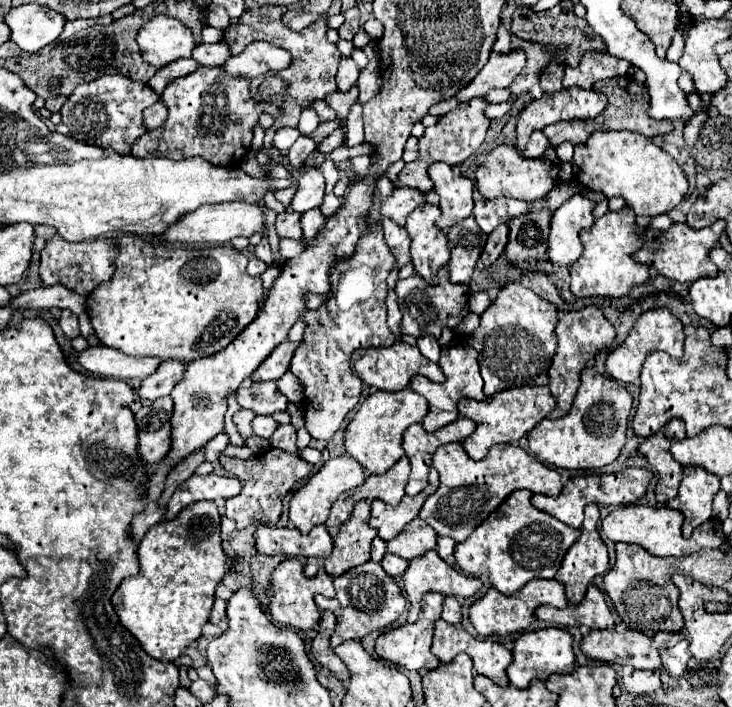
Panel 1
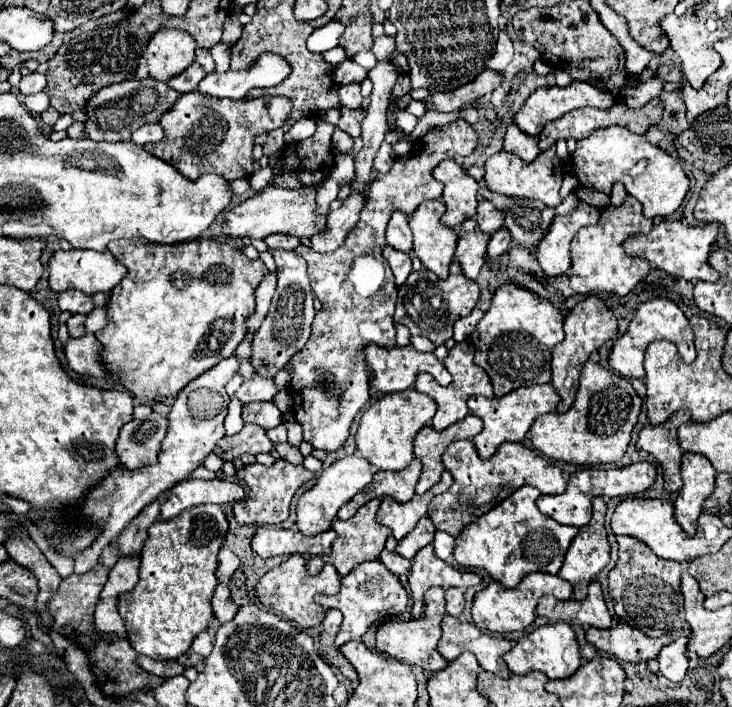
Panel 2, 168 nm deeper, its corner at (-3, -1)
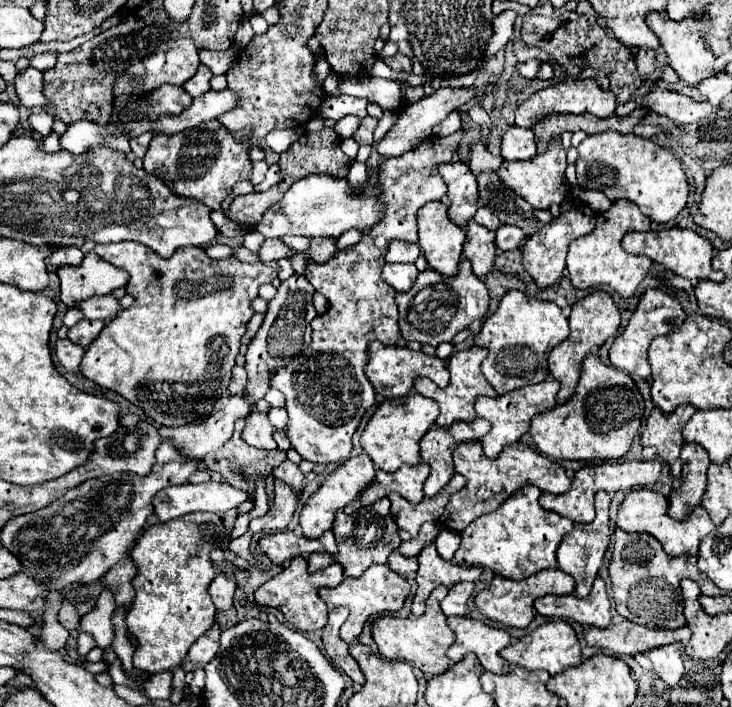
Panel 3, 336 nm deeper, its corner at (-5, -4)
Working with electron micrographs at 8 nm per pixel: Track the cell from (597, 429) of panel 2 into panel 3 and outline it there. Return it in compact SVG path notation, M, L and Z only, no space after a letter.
M589 354L583 360L581 380L569 402L541 412L531 420L531 438L537 450L553 460L615 462L621 460L641 428L645 406L629 374L607 366L599 356Z

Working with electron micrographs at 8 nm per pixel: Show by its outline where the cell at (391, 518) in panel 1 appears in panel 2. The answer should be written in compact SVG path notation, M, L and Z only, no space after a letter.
M445 471L437 485L433 485L425 495L415 495L407 503L397 503L393 497L383 495L381 497L381 507L379 507L379 513L377 513L377 521L381 525L389 527L393 531L393 537L397 541L401 541L417 525L417 521L427 515L429 501L435 495L445 493L451 485L453 485L453 475L449 471Z

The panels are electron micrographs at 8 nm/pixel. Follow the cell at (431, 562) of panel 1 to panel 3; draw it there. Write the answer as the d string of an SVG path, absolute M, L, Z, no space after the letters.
M433 544L421 550L421 554L417 556L417 562L419 562L419 570L415 578L417 592L413 596L413 606L411 606L411 612L415 616L421 616L425 612L425 600L433 588L451 586L457 582L475 582L481 576L481 570L475 566L463 568L463 566L443 560L437 554Z

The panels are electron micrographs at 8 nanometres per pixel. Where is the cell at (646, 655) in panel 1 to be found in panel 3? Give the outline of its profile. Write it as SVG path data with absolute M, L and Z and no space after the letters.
M629 620L611 624L603 630L589 628L585 632L585 640L589 646L603 648L621 656L633 656L673 642L687 642L689 638L691 638L691 630L687 626L677 630L651 630Z

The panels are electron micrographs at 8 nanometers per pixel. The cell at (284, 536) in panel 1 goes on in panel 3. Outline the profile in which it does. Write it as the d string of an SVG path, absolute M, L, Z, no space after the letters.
M293 532L265 534L259 540L259 548L273 564L285 564L295 556L309 556L313 552L325 552L321 540L295 536Z

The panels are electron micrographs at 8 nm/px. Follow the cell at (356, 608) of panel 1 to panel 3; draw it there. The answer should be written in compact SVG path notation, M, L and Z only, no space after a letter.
M373 564L371 568L365 570L365 574L361 578L345 578L337 588L321 588L319 596L325 600L327 606L349 608L349 618L341 626L341 638L347 644L351 644L361 634L369 616L399 612L405 604L405 598L409 596L409 590L411 590L411 586L407 584L407 580L401 578L399 574L391 572L391 568L387 568L387 564Z

